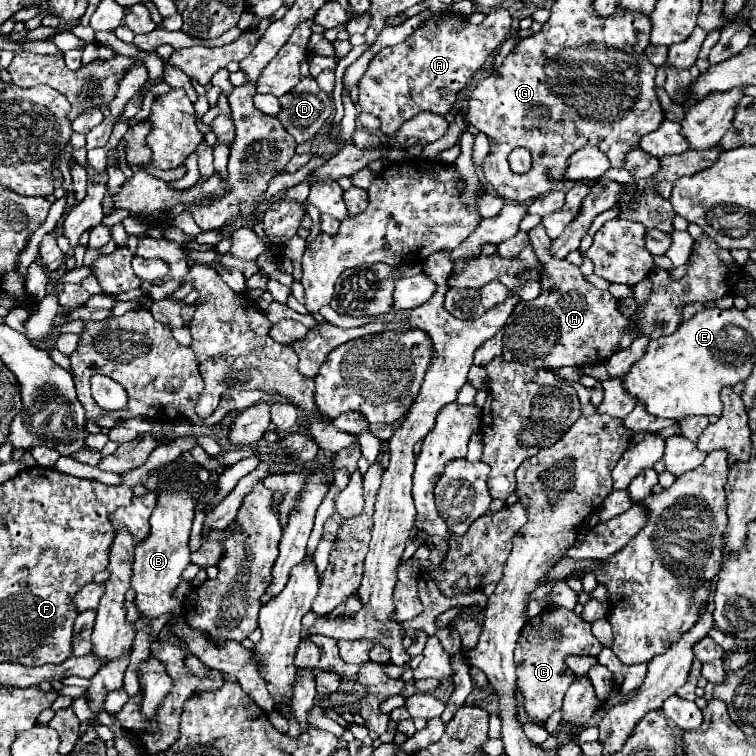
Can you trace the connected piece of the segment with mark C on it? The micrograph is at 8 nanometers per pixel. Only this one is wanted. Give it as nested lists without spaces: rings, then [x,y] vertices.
[[[549,605],[543,615],[537,615],[525,623],[515,649],[517,691],[523,695],[523,709],[527,717],[537,725],[543,725],[551,713],[561,709],[563,697],[575,681],[573,671],[567,667],[567,657],[599,655],[603,649],[599,639],[591,633],[591,623],[583,621],[571,609]]]

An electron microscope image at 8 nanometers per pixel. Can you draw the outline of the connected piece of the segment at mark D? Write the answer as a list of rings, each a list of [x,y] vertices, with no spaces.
[[[303,77],[279,103],[281,111],[277,119],[299,145],[311,141],[333,113],[329,95],[319,89],[313,77]]]

